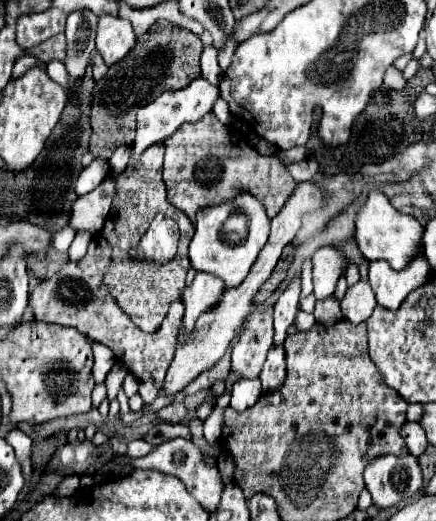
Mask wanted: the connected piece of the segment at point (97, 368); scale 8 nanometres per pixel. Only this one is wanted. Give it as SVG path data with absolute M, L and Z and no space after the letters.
M93 343L93 355L95 355L95 365L93 365L95 383L103 383L105 375L115 363L115 355L109 351L109 347L103 347L101 343Z

